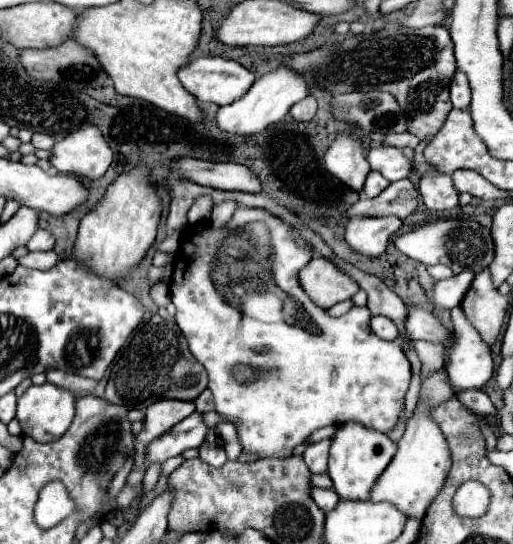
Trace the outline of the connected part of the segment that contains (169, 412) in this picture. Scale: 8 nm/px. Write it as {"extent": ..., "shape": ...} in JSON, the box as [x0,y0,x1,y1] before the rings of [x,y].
{"extent":[126,399,195,486],"shape":[[[159,399],[147,407],[143,431],[135,437],[135,467],[130,472],[126,484],[138,486],[142,483],[141,453],[145,453],[145,445],[163,435],[165,431],[169,431],[171,427],[175,427],[193,411],[195,411],[193,401],[177,401],[177,399]]]}

